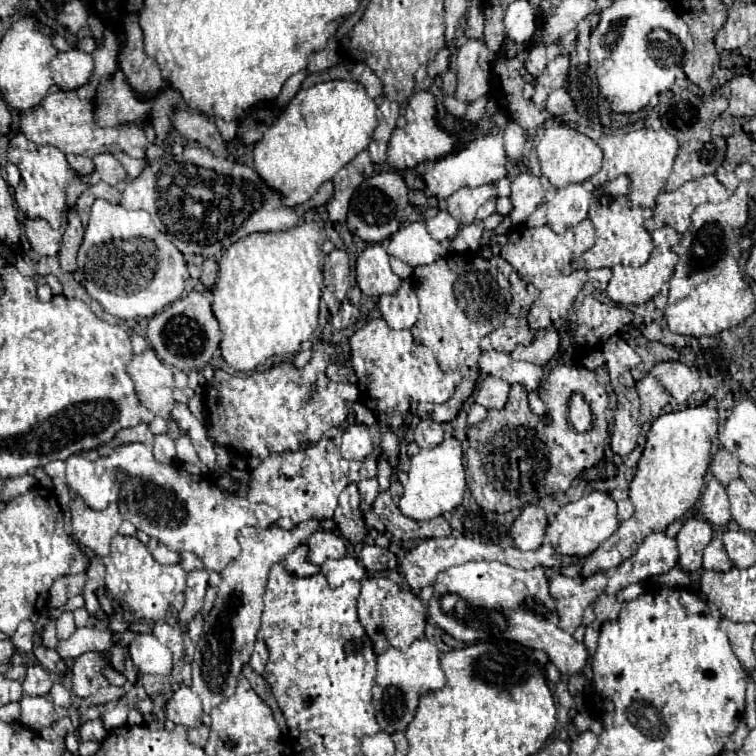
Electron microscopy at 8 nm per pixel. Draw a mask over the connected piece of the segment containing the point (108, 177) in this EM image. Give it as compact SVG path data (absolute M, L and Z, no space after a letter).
M99 154L97 156L97 168L95 168L95 172L91 176L85 176L83 180L87 184L97 184L99 180L103 180L103 182L115 186L117 182L125 180L125 176L127 176L125 168L119 164L119 160L113 154Z

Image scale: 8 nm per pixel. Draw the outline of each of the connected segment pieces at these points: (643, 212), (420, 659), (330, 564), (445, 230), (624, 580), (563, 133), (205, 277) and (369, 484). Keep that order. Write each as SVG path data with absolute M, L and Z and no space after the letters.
M619 176L611 182L605 182L603 186L595 188L593 202L589 208L589 218L597 230L597 242L591 250L587 250L579 260L573 262L575 270L579 270L579 268L589 270L589 268L603 268L603 266L613 268L615 264L641 266L651 256L651 250L655 246L653 246L651 234L643 226L645 218L649 216L649 210L629 204L629 186L631 186L629 178Z
M415 640L405 652L389 648L377 656L377 684L373 688L373 706L377 724L383 732L393 734L405 730L415 716L419 696L423 692L441 690L445 686L445 674L439 668L439 650L429 640Z
M351 556L333 560L329 558L323 566L321 566L321 574L325 574L327 582L331 588L339 588L345 580L361 580L365 578L365 568L359 566L359 562Z
M441 210L435 218L431 220L425 220L425 226L429 230L429 234L435 238L435 240L447 240L447 238L453 238L459 230L459 222L447 212L447 210Z
M663 532L647 536L637 552L627 558L621 566L609 570L609 584L607 584L607 594L615 594L621 588L633 584L633 582L643 582L651 576L665 574L677 564L677 542Z
M563 124L549 126L545 130L541 142L537 144L537 154L539 154L539 164L541 164L543 176L547 176L555 188L563 188L563 186L591 178L595 172L601 170L601 162L603 162L601 148L589 136L585 136L573 128L567 128Z
M205 260L201 282L203 282L203 286L207 290L213 290L215 288L215 280L217 280L217 262L215 260Z
M365 478L361 482L357 482L359 486L359 494L361 494L361 508L363 514L373 506L373 500L377 496L377 478Z

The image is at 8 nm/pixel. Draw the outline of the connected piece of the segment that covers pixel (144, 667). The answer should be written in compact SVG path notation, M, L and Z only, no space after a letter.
M137 634L131 642L131 660L141 674L167 676L173 670L173 656L153 634Z

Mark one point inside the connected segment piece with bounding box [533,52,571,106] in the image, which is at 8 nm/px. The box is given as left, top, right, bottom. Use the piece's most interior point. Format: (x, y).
(554, 76)

